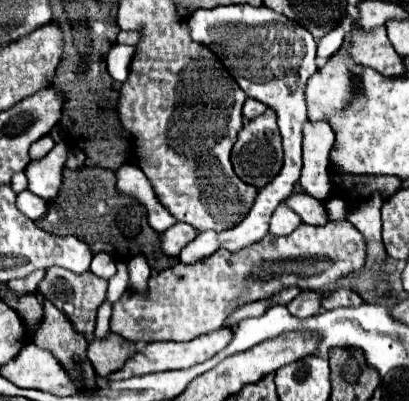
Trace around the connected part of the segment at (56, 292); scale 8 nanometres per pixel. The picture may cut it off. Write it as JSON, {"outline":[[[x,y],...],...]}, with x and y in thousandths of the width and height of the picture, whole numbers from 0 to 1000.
{"outline":[[[122,668],[108,688],[108,698],[93,708],[93,733],[108,748],[127,748],[142,773],[156,773],[171,758],[181,773],[166,783],[166,793],[171,793],[181,823],[196,833],[225,833],[230,803],[235,803],[235,778],[259,738],[259,713],[264,713],[264,703],[230,688],[225,678],[181,683],[181,678],[166,678],[156,668]]]}

